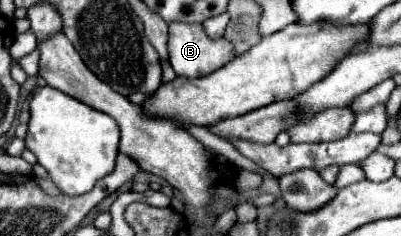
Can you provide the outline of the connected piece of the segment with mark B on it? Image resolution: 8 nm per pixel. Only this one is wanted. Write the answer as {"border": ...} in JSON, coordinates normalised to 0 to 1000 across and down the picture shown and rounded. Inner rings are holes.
{"border":[[[424,97],[419,233],[424,233],[419,250],[424,250],[439,318],[459,318],[459,326],[519,318],[519,309],[559,284],[564,267],[574,267],[589,242],[574,174],[564,174],[559,157],[549,157],[549,165],[514,157],[514,131],[504,106],[474,106],[474,97]]]}

